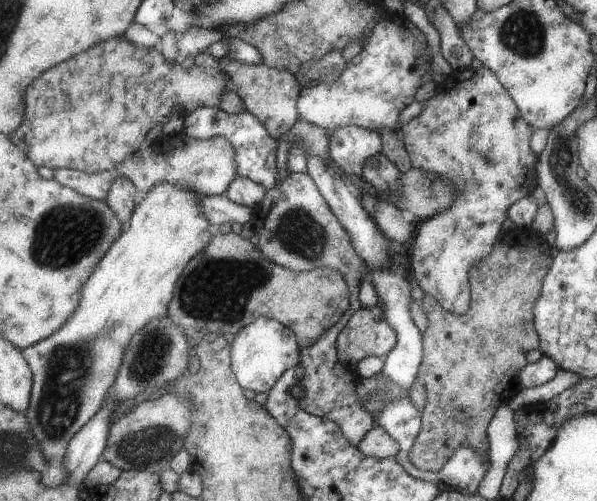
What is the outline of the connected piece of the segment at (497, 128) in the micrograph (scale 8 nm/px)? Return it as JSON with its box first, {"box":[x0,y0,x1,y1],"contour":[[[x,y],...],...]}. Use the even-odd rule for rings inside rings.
{"box":[399,65,539,316],"contour":[[[483,65],[473,70],[473,75],[468,79],[457,81],[451,89],[439,91],[428,101],[424,101],[423,111],[419,116],[404,123],[399,129],[399,136],[412,167],[435,172],[453,185],[454,203],[448,210],[416,223],[407,255],[411,273],[419,287],[425,294],[432,295],[446,312],[462,316],[470,309],[469,269],[491,253],[499,238],[500,225],[507,217],[508,207],[539,186],[535,168],[538,156],[529,148],[532,131],[512,96],[497,79],[496,73]]]}

